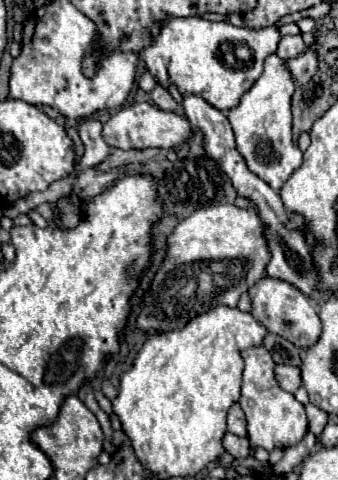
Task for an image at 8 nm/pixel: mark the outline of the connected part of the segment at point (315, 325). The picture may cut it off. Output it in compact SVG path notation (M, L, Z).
M264 276L264 278L258 280L258 284L254 288L250 288L248 294L252 298L252 316L268 332L278 334L278 336L294 342L300 348L304 346L304 342L306 342L306 348L310 348L318 340L318 336L320 336L320 318L316 314L316 308L312 306L312 300L308 296L304 296L290 282Z

